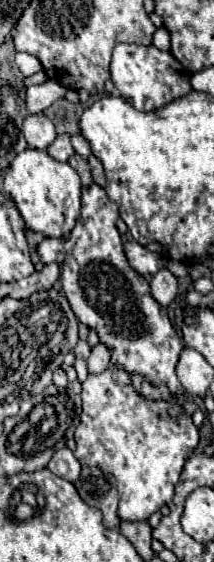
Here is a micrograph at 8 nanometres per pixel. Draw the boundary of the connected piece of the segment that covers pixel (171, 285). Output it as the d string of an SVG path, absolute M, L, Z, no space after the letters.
M159 269L153 279L151 279L151 295L153 299L161 305L161 307L167 307L175 295L177 295L177 279L173 277L173 273L169 269Z

